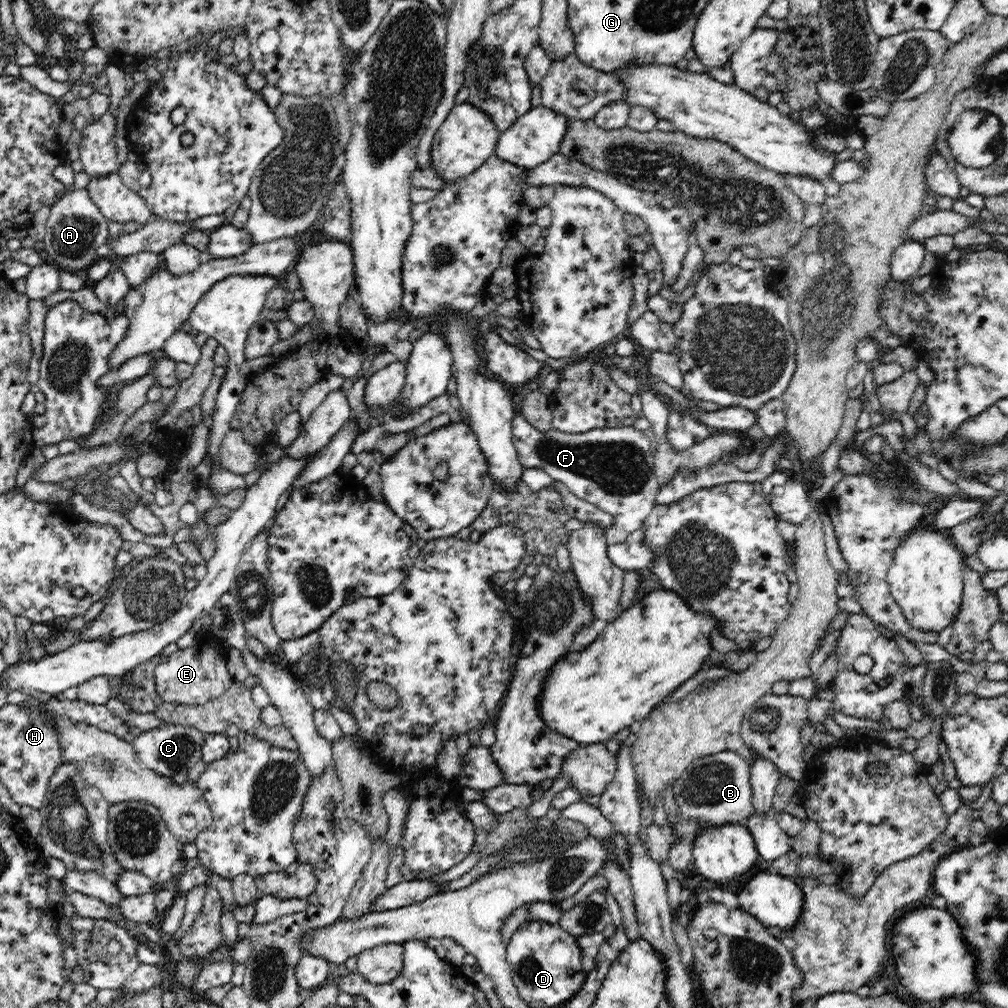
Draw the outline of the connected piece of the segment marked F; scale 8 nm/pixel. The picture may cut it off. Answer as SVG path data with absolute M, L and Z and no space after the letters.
M522 415L512 423L513 443L524 468L544 469L572 494L612 515L612 524L604 529L607 545L624 544L626 538L652 512L660 488L654 472L650 438L633 426L595 428L585 433L568 434L554 428L538 431Z

